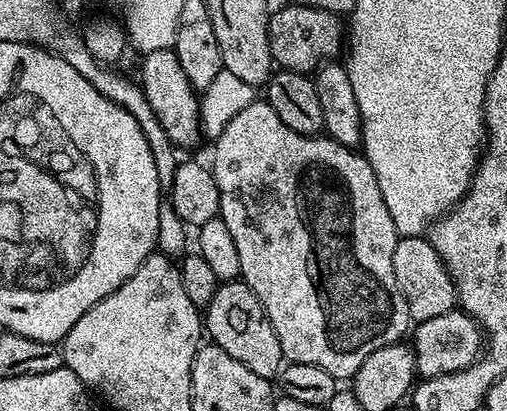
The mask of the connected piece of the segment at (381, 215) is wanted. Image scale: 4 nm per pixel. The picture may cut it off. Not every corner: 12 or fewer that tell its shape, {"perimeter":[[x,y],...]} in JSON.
{"perimeter":[[254,99],[219,219],[285,360],[348,381],[410,331],[360,151]]}

